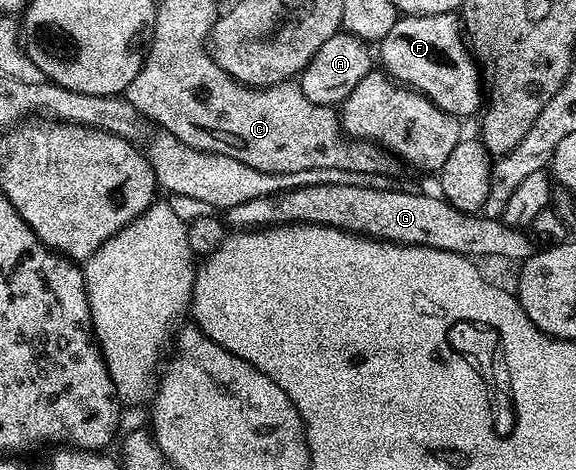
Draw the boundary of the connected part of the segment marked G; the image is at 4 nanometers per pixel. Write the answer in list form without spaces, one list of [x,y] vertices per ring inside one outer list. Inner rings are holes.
[[[307,186],[254,198],[228,208],[227,224],[233,230],[260,230],[279,224],[322,224],[375,240],[389,240],[392,244],[428,246],[470,258],[502,256],[505,260],[524,262],[535,251],[535,241],[528,231],[513,228],[504,219],[488,214],[460,212],[440,195],[420,196],[417,192],[359,189],[358,186]]]

